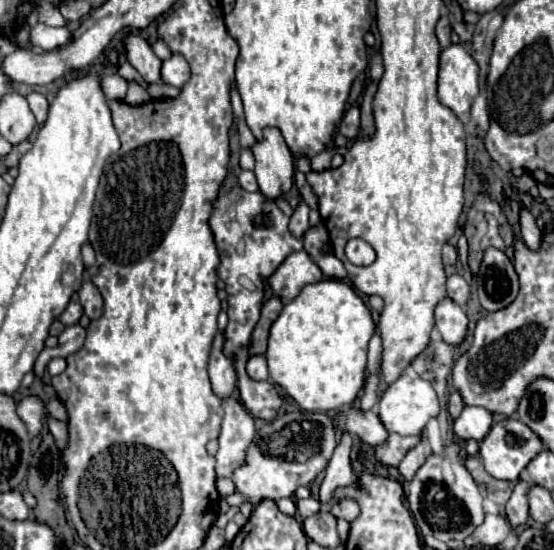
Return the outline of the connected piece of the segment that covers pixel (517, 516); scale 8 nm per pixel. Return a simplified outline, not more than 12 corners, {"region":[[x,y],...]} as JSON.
{"region":[[518,480],[506,504],[512,528],[528,520],[530,482]]}

